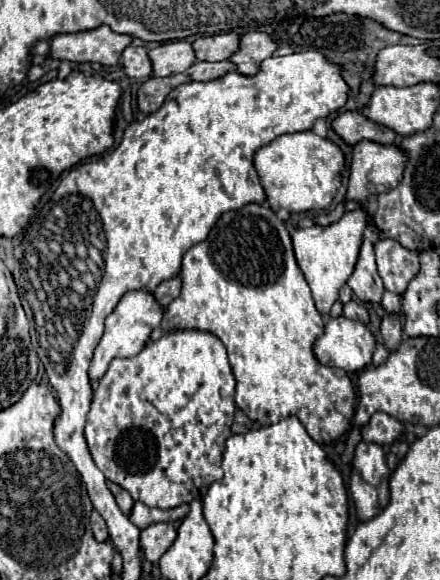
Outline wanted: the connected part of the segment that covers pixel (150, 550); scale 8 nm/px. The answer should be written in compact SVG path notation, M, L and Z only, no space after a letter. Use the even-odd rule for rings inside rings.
M170 521L170 523L152 523L150 527L142 529L140 547L150 563L156 563L168 551L168 547L174 543L178 535L178 527L180 521Z

